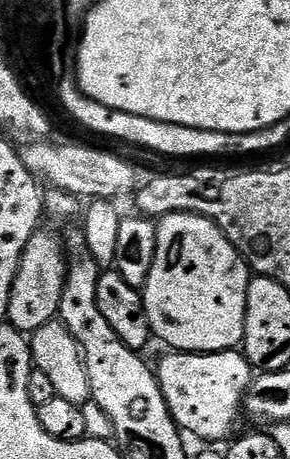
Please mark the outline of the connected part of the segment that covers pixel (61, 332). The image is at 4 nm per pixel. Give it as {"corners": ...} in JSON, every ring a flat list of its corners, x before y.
{"corners":[[56,319,41,327,36,333,30,334,31,359,34,368,40,369,53,383,55,396,61,399,69,399,69,403,77,403,83,406,85,415,85,427,87,437,91,439,107,439,112,436,111,424,101,411,91,401,91,388,89,387,89,375,83,362,83,352,79,350,79,343,73,339,73,335,64,326,63,322]]}

